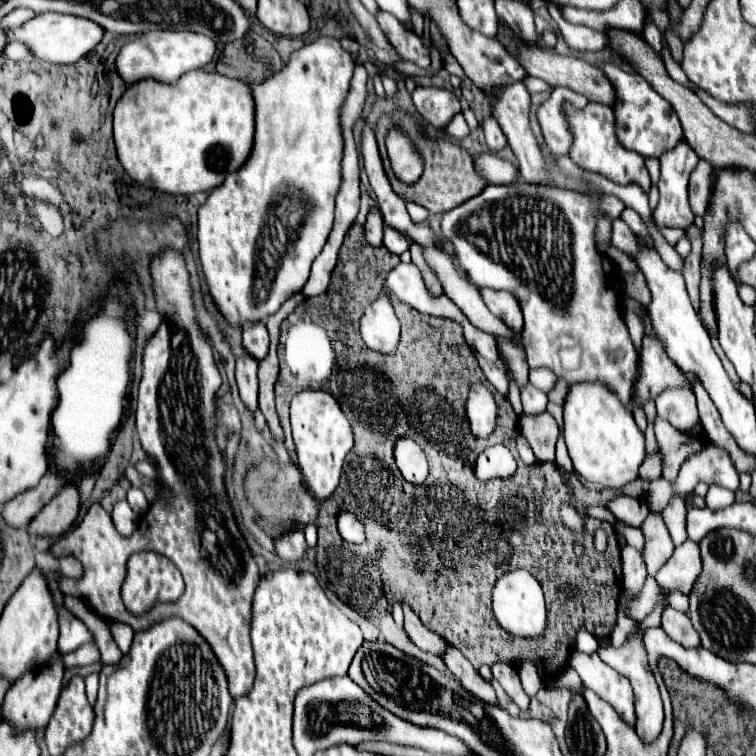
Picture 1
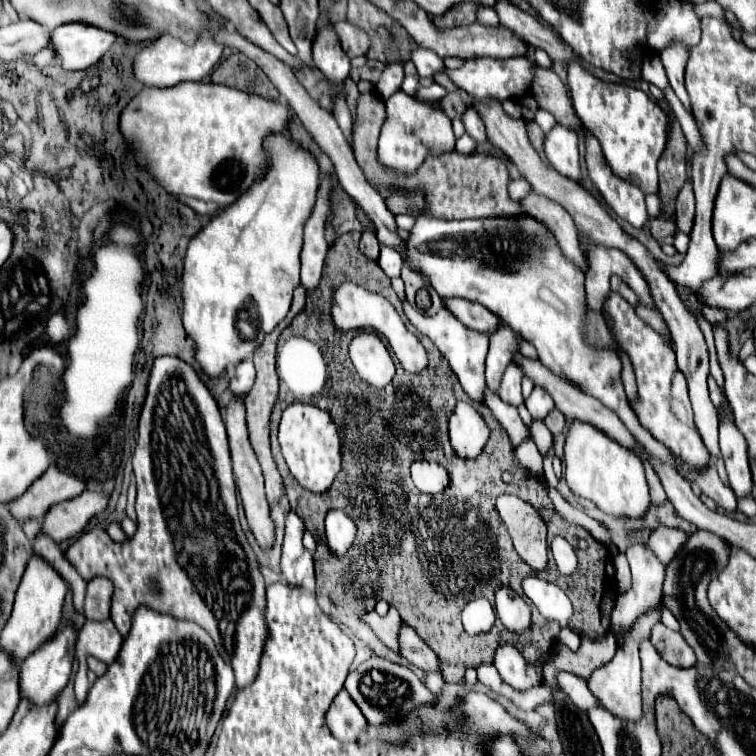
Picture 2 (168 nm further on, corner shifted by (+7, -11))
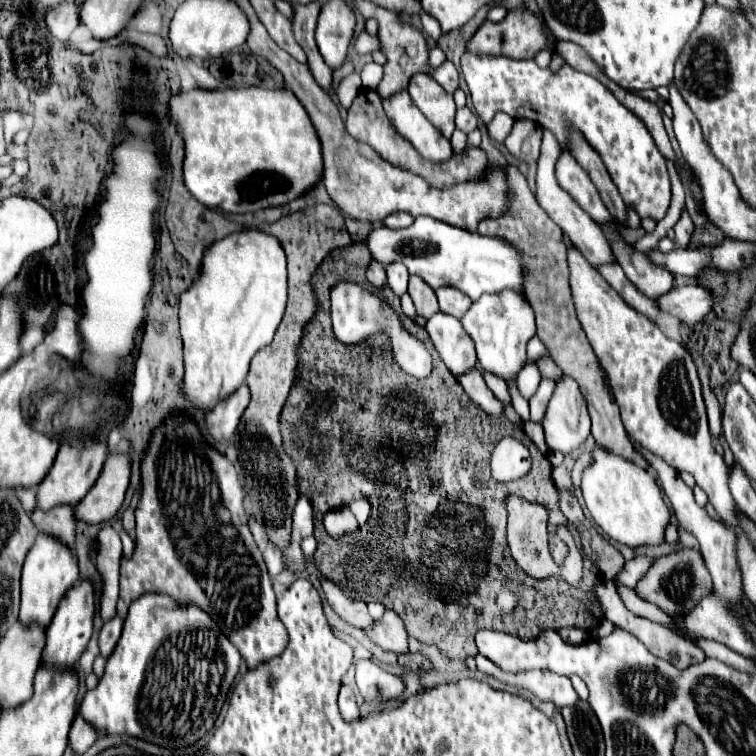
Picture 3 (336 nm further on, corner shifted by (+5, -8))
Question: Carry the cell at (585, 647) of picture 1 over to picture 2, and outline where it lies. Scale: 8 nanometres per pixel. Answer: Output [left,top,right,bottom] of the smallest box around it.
[558,627,580,651]

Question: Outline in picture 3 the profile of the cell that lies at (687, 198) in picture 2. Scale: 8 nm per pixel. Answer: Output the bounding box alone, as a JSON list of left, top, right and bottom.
[674,212,694,248]

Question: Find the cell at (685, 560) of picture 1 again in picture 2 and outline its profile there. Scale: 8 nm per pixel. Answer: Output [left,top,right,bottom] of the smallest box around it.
[588,601,664,723]

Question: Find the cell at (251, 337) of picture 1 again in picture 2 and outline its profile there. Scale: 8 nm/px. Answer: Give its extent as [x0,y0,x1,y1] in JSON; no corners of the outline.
[230,359,256,395]

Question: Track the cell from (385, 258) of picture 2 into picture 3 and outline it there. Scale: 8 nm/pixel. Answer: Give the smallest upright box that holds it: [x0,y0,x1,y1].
[386,264,408,296]

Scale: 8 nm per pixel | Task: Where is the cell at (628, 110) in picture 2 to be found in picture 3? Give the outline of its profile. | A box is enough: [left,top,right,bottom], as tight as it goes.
[462,52,670,222]

